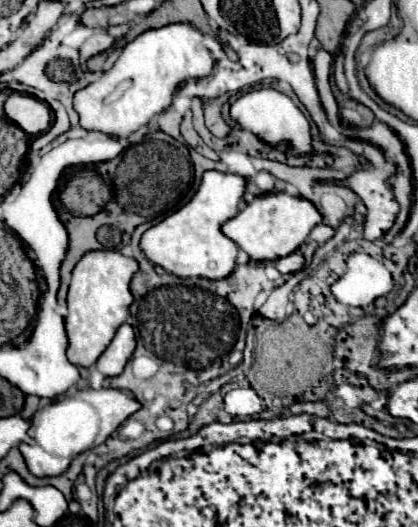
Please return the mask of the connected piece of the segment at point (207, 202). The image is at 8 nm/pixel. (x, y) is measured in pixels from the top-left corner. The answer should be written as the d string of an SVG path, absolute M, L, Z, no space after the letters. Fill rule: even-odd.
M207 170L195 196L175 214L151 226L141 236L141 250L153 264L161 266L163 270L179 278L193 278L193 276L203 276L209 280L227 278L235 270L237 244L221 232L221 224L239 212L245 188L247 188L247 178L241 174Z

